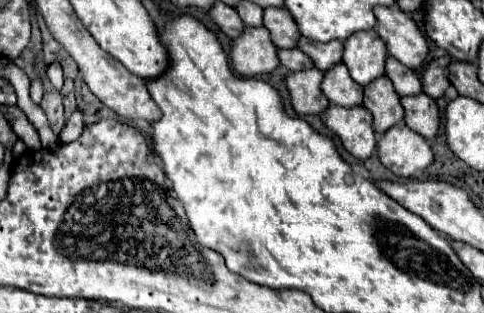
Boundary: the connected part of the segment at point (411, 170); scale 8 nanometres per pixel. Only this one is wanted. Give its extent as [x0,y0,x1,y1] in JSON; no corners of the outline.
[377,125,433,179]

